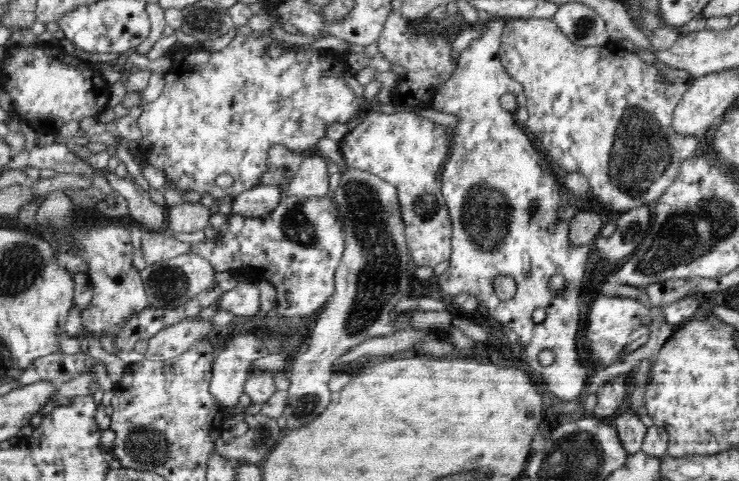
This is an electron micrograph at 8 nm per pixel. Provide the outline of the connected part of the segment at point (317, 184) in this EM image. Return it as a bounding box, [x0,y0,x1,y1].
[285,152,331,199]

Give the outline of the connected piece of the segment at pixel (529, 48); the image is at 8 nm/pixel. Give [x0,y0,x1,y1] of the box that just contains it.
[498,18,697,213]

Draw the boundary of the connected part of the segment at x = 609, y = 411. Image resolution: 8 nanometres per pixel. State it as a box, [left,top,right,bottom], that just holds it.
[589,375,626,419]

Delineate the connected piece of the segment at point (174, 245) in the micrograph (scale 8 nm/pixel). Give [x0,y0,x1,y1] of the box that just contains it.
[141,231,191,265]

